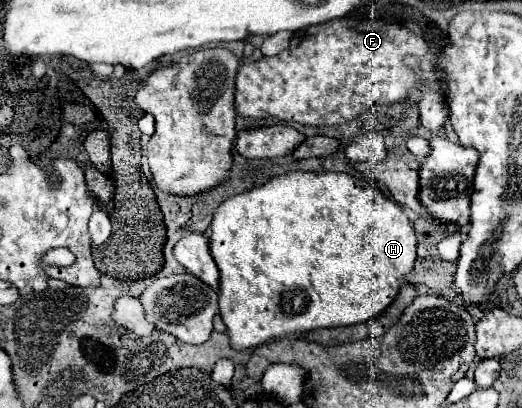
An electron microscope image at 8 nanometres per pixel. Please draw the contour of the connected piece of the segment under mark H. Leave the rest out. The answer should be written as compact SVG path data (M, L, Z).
M292 171L280 177L274 177L266 181L260 187L254 187L246 193L234 195L228 201L224 201L216 213L214 221L210 225L210 251L212 257L220 269L220 315L228 327L228 337L230 345L236 351L246 351L252 347L258 347L270 339L282 337L282 335L292 335L292 333L304 333L304 331L314 331L322 327L342 327L342 325L356 325L364 323L376 315L380 315L394 299L396 293L400 291L400 285L404 277L414 269L414 259L416 259L416 247L418 247L418 237L416 231L402 211L402 207L382 195L378 187L374 187L368 181L356 179L348 173L337 172L305 172Z

